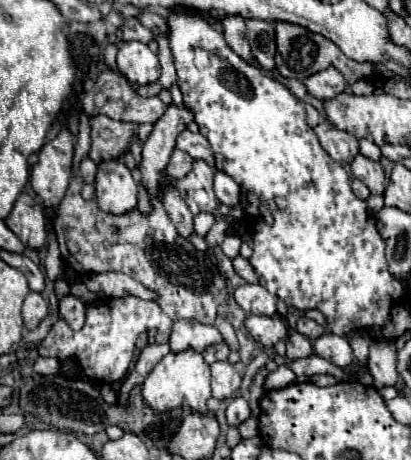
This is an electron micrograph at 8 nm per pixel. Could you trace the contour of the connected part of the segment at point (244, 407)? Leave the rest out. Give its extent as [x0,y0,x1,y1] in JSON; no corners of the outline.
[226,397,252,425]

